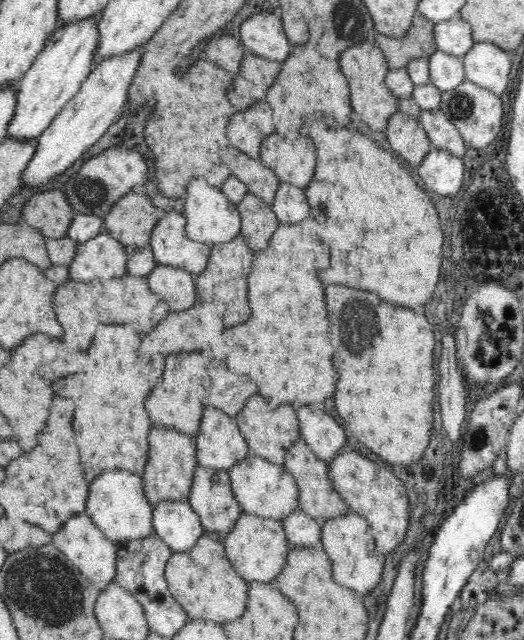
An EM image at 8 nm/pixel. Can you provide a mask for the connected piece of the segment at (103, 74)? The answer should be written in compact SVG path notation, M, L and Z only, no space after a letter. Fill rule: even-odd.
M139 45L125 56L109 55L106 59L97 61L78 93L63 106L49 127L38 137L36 153L20 177L22 187L39 187L49 183L53 177L69 169L81 155L87 153L89 147L103 137L111 124L121 116L121 111L124 111L128 89L140 66L143 50L143 45Z

